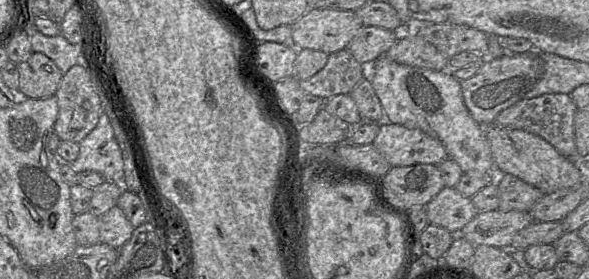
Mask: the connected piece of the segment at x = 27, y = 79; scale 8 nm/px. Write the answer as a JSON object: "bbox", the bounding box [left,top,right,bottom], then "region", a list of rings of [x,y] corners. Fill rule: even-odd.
{"bbox":[16,52,64,99],"region":[[[33,52],[30,57],[16,63],[19,72],[18,90],[32,99],[54,96],[64,74],[46,55]]]}

